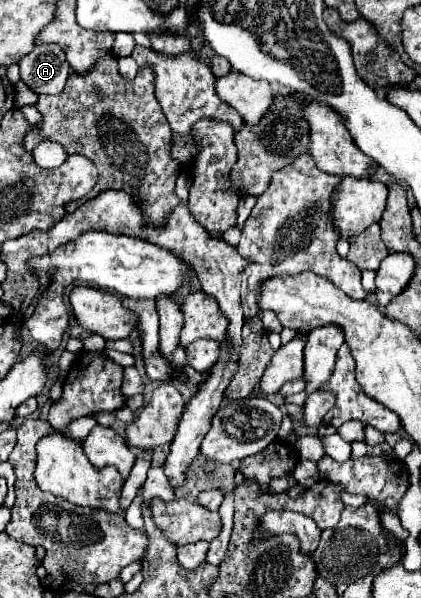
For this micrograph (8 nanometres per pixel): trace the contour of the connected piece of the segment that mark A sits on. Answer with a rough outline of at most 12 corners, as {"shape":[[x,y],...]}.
{"shape":[[35,46],[17,64],[35,94],[61,94],[71,74],[63,50]]}

